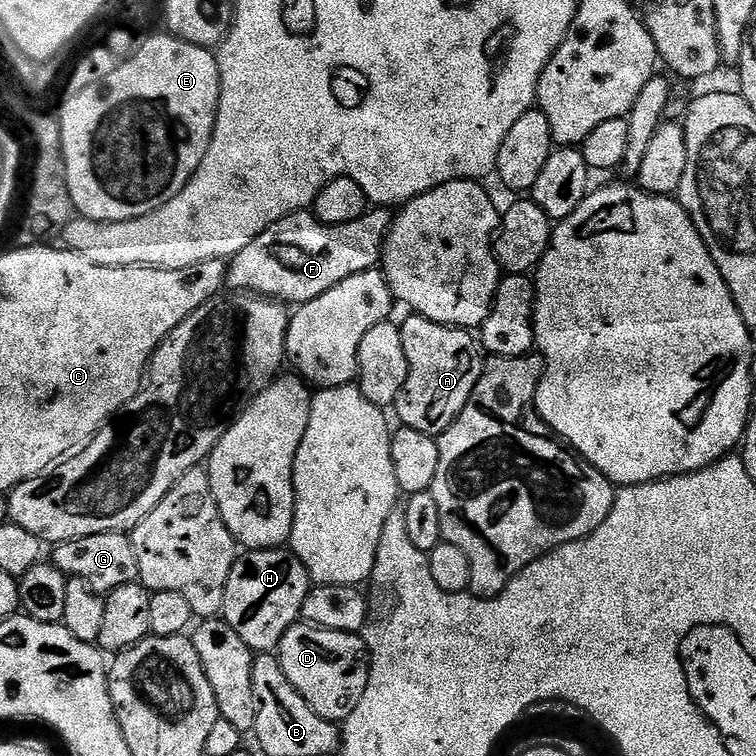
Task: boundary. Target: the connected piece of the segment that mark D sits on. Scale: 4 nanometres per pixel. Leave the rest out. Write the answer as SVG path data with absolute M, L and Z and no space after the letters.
M297 622L280 639L278 659L282 674L286 674L286 682L302 694L306 706L323 720L348 720L358 702L362 702L362 694L366 694L370 657L363 635Z

